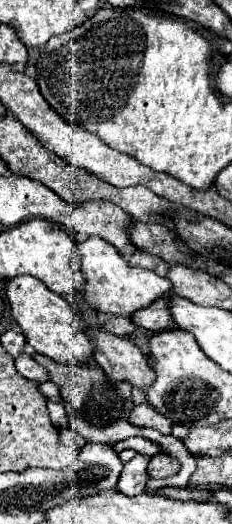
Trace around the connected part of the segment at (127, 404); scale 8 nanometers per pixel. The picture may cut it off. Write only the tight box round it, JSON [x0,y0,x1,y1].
[32,353,196,493]

